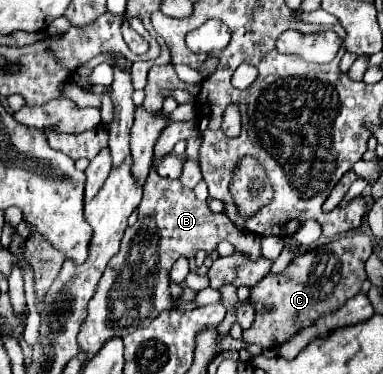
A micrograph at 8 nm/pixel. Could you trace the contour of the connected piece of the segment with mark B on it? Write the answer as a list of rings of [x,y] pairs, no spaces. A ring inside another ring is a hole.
[[[196,121],[170,123],[154,149],[154,161],[144,183],[144,197],[138,207],[138,221],[126,229],[120,251],[110,259],[104,275],[98,281],[96,293],[88,303],[88,315],[80,325],[78,345],[80,353],[92,357],[104,341],[112,337],[126,337],[128,333],[150,325],[160,309],[172,307],[170,279],[168,273],[178,257],[194,257],[198,251],[212,253],[220,241],[230,241],[236,251],[248,253],[250,257],[260,257],[260,237],[248,231],[236,229],[236,225],[226,217],[226,213],[210,211],[206,201],[198,201],[194,191],[184,187],[180,181],[168,181],[158,175],[156,167],[160,161],[172,153],[180,139],[198,137]]]

